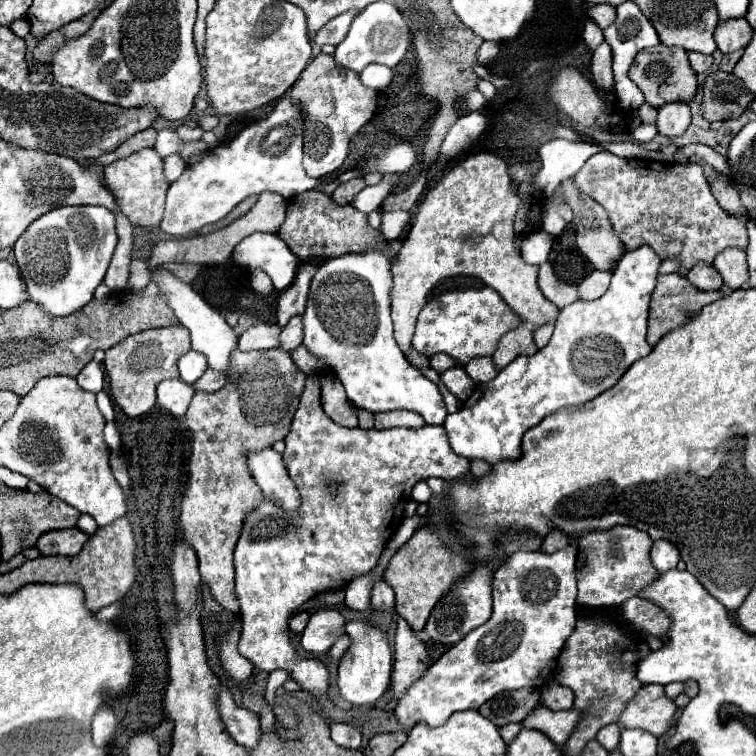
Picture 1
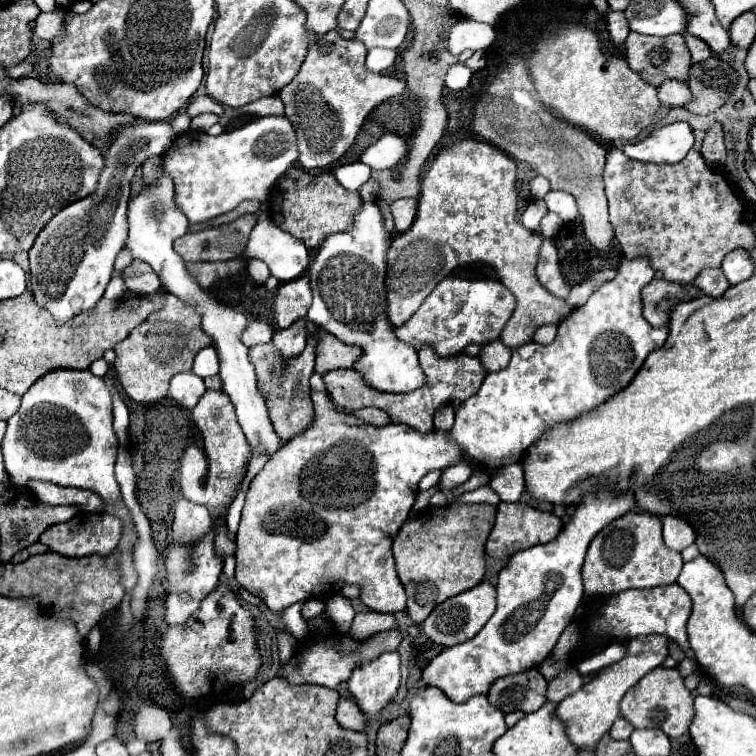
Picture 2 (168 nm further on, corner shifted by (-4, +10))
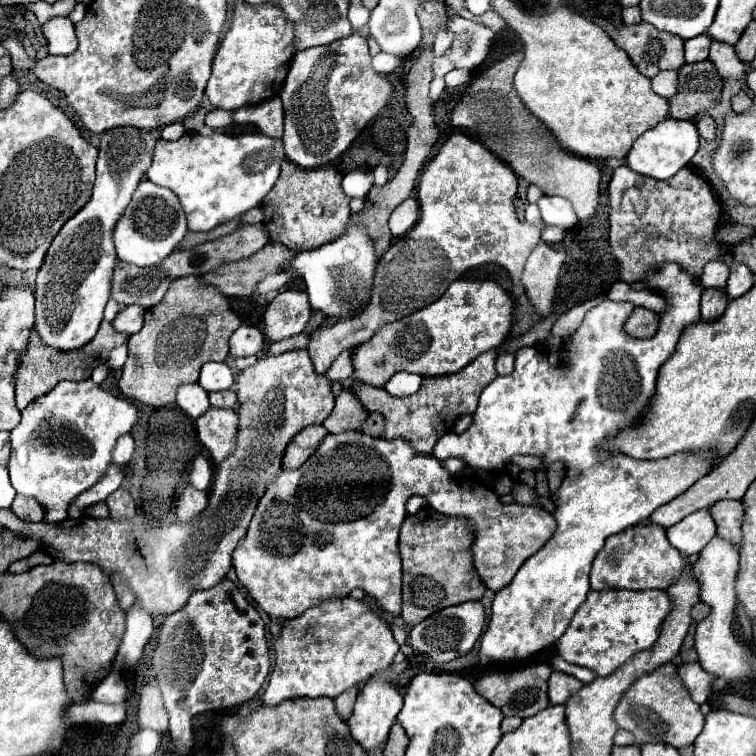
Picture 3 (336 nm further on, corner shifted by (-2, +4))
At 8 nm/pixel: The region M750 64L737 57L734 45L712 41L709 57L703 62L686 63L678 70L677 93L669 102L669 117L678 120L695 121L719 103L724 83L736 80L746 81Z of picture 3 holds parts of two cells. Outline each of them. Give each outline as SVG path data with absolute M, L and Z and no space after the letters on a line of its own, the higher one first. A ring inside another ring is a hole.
M712 41L708 60L715 65L718 76L721 76L724 83L746 81L747 73L750 72L750 64L737 57L734 45L724 42Z
M708 59L686 63L678 70L677 93L669 102L669 117L695 121L719 103L724 81Z

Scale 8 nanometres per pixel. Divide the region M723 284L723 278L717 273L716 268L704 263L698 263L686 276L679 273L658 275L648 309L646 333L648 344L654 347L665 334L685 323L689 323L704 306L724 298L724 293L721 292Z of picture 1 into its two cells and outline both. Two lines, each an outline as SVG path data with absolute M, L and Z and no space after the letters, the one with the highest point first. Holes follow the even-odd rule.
M698 263L686 275L690 284L702 292L721 291L723 286L723 278L717 273L713 265Z
M679 273L658 275L648 309L648 328L646 333L648 344L654 347L665 334L685 323L689 323L704 306L724 298L723 294L721 291L702 292L695 288L693 284L690 284L686 276L682 276Z

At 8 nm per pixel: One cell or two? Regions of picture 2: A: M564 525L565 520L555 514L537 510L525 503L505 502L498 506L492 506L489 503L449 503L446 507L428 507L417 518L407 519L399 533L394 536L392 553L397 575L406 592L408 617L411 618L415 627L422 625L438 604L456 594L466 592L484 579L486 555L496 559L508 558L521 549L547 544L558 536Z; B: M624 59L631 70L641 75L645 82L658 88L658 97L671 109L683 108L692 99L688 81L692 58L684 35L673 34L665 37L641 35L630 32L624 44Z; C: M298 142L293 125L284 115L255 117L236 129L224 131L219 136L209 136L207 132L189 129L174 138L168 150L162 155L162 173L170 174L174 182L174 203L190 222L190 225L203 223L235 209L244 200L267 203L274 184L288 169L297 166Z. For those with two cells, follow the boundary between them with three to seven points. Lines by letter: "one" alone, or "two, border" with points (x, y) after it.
A: two, border (497, 506), (494, 522), (485, 543), (486, 554)
B: two, border (685, 83), (678, 79), (667, 79), (659, 88)
C: one

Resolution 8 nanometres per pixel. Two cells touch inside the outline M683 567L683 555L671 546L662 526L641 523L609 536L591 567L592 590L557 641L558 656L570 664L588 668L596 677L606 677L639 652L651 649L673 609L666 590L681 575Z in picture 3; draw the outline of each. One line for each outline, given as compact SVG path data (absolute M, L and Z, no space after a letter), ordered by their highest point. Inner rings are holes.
M653 523L630 526L623 532L609 536L594 558L590 572L590 585L595 591L610 588L626 590L667 590L681 575L684 557L671 546L666 529Z
M592 589L576 610L565 634L557 641L557 654L570 664L595 672L596 677L609 676L639 652L655 645L671 609L672 600L666 590Z

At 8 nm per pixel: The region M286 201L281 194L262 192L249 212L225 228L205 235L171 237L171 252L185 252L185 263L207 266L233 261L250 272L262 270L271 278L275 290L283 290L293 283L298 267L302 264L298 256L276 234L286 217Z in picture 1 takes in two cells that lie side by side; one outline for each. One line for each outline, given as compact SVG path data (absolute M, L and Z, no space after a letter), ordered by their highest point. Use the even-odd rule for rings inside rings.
M262 192L253 208L246 212L241 218L228 224L225 228L210 232L205 235L190 235L190 237L171 237L171 252L185 252L185 263L192 263L202 266L223 265L231 261L235 248L247 236L258 231L267 233L278 232L286 217L286 199L281 194L273 192Z
M254 232L235 248L232 259L236 265L252 272L262 270L275 285L283 290L293 283L298 267L302 264L284 240L276 233Z

